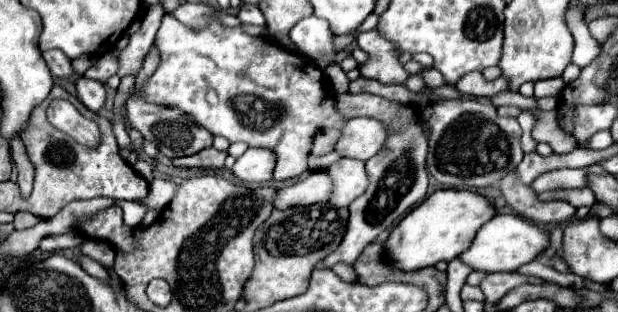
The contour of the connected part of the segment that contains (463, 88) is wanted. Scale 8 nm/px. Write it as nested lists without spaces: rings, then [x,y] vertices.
[[[472,73],[472,75],[464,75],[464,79],[460,79],[456,89],[460,93],[468,93],[468,95],[494,97],[494,95],[498,95],[502,91],[508,91],[510,89],[510,81],[506,77],[500,77],[500,79],[494,79],[494,81],[486,81],[482,73]]]

